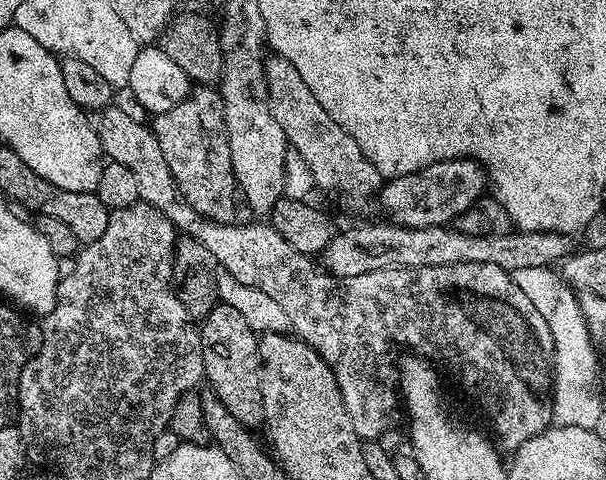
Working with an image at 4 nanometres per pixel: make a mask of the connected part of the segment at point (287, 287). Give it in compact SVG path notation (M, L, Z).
M105 108L103 111L97 112L94 117L94 128L100 140L103 156L108 161L122 163L122 167L128 168L137 177L140 201L145 205L152 205L155 209L160 209L162 215L166 215L166 219L170 219L170 223L175 227L177 234L193 237L198 243L202 243L202 247L206 247L206 251L210 251L210 255L216 260L217 266L223 272L234 275L234 279L238 279L238 283L246 283L246 287L258 287L258 291L270 295L270 299L274 299L279 303L282 311L286 311L286 315L290 318L291 332L310 347L314 347L314 351L318 351L318 355L322 355L322 359L330 367L330 371L334 371L334 379L342 391L342 403L346 403L350 423L354 423L354 431L360 436L361 442L378 441L384 443L392 441L396 437L395 429L399 427L400 421L402 425L402 397L398 392L398 365L394 357L392 361L392 345L409 345L412 348L409 350L415 351L429 362L441 361L484 404L484 409L488 412L489 419L492 420L493 431L491 430L491 432L494 434L501 450L515 451L519 445L526 443L526 439L534 439L534 435L544 432L553 424L552 368L554 367L554 335L550 335L550 328L546 325L546 320L542 319L534 304L526 299L522 291L512 281L512 274L509 270L494 267L494 263L450 263L446 267L383 269L382 271L366 271L366 275L336 277L333 273L326 272L323 265L313 260L309 254L298 251L295 247L290 247L290 243L286 243L286 239L282 239L282 235L278 235L278 231L274 231L271 224L240 225L241 223L233 223L223 225L217 221L211 221L198 211L194 211L194 207L190 207L187 201L181 198L180 189L176 186L174 175L170 171L170 167L166 167L162 147L158 147L158 139L152 134L151 128L147 124L139 125L126 110L116 108Z

